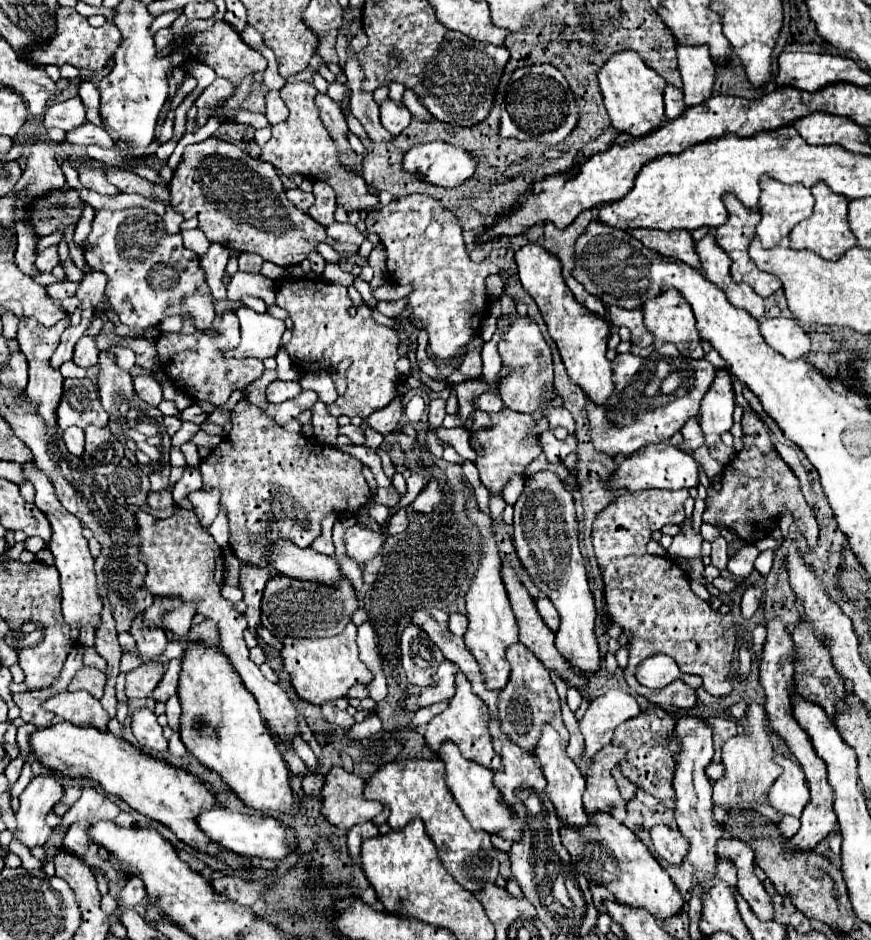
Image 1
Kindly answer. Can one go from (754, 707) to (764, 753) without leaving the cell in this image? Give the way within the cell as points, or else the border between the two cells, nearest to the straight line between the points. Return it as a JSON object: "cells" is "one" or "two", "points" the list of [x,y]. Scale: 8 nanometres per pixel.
{"cells":"one","points":[[756,732]]}

